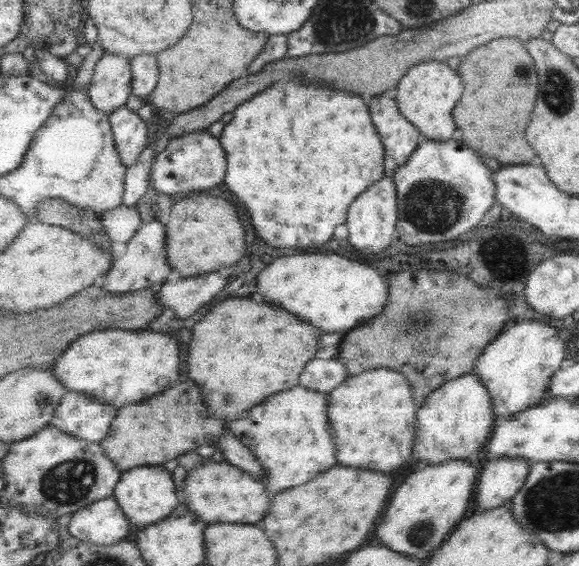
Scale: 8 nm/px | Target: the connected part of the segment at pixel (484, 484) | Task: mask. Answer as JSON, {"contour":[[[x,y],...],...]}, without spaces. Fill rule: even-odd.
{"contour":[[[513,457],[483,462],[478,490],[473,495],[475,509],[472,513],[481,514],[508,504],[516,492],[525,487],[532,471],[531,463],[527,459]]]}

